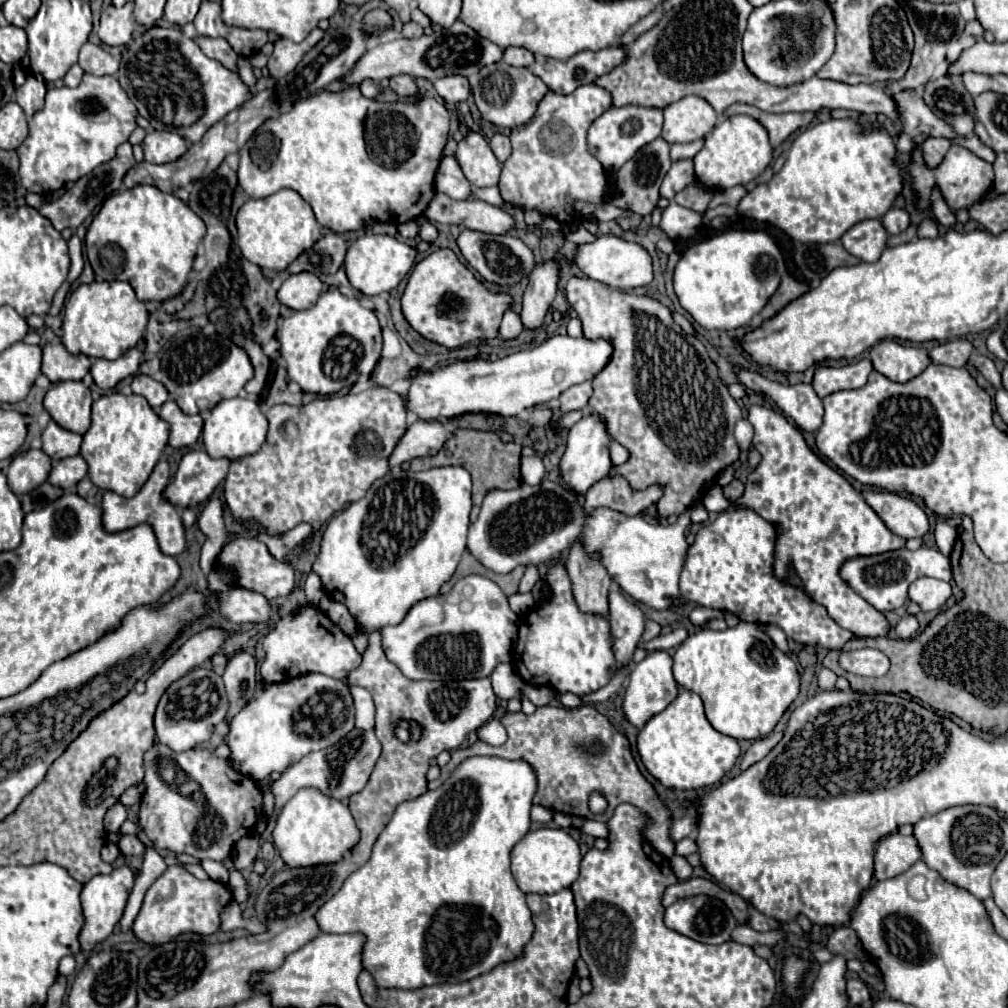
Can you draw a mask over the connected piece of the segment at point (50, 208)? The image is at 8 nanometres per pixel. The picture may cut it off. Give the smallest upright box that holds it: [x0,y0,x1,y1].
[39,143,135,231]

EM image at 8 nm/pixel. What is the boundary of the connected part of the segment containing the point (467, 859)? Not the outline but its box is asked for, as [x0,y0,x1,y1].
[315,757,537,989]

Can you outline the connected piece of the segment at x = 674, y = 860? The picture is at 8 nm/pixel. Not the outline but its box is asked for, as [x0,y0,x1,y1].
[671,855,693,881]

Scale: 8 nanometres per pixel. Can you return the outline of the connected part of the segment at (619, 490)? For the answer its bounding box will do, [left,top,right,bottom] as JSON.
[585,477,661,517]

